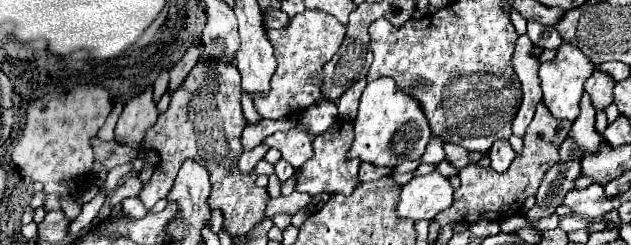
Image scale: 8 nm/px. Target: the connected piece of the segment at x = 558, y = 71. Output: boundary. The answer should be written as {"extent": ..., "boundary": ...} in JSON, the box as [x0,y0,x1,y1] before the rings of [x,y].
{"extent":[539,43,595,121],"boundary":[[[563,43],[557,51],[557,57],[539,67],[543,101],[555,117],[569,119],[569,121],[577,119],[579,101],[583,95],[583,83],[589,79],[589,75],[593,75],[593,71],[595,71],[595,65],[589,61],[589,57],[579,47],[573,47],[571,43]]]}

